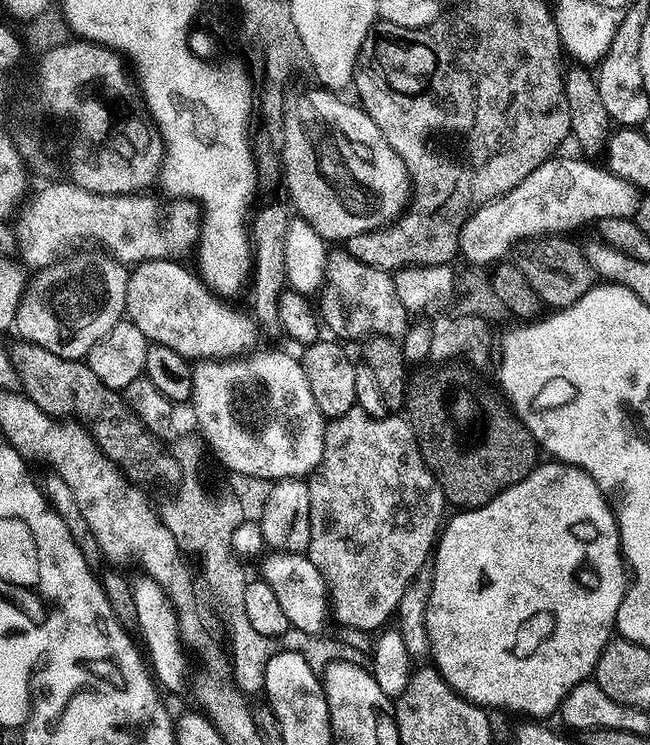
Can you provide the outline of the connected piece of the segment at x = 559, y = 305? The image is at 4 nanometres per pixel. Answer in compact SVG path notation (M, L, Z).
M549 235L547 238L536 238L521 245L522 256L518 265L527 280L543 303L559 310L572 307L581 300L597 283L596 269L587 253L563 235Z

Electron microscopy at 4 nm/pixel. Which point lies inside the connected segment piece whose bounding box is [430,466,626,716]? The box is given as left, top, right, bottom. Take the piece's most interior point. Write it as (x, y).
(542, 633)

